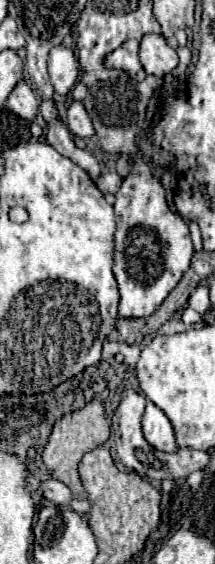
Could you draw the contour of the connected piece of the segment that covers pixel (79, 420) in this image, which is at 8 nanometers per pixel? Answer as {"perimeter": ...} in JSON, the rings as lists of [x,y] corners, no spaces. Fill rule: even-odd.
{"perimeter":[[[90,401],[84,409],[64,415],[60,421],[54,423],[54,429],[52,429],[52,435],[48,437],[42,459],[44,459],[44,465],[50,471],[50,475],[54,479],[62,481],[72,491],[74,499],[86,499],[86,491],[84,491],[84,487],[80,483],[80,475],[78,475],[78,463],[80,463],[82,455],[100,447],[102,443],[106,443],[108,437],[110,437],[110,425],[106,421],[106,413],[104,413],[104,407],[100,401]]]}

